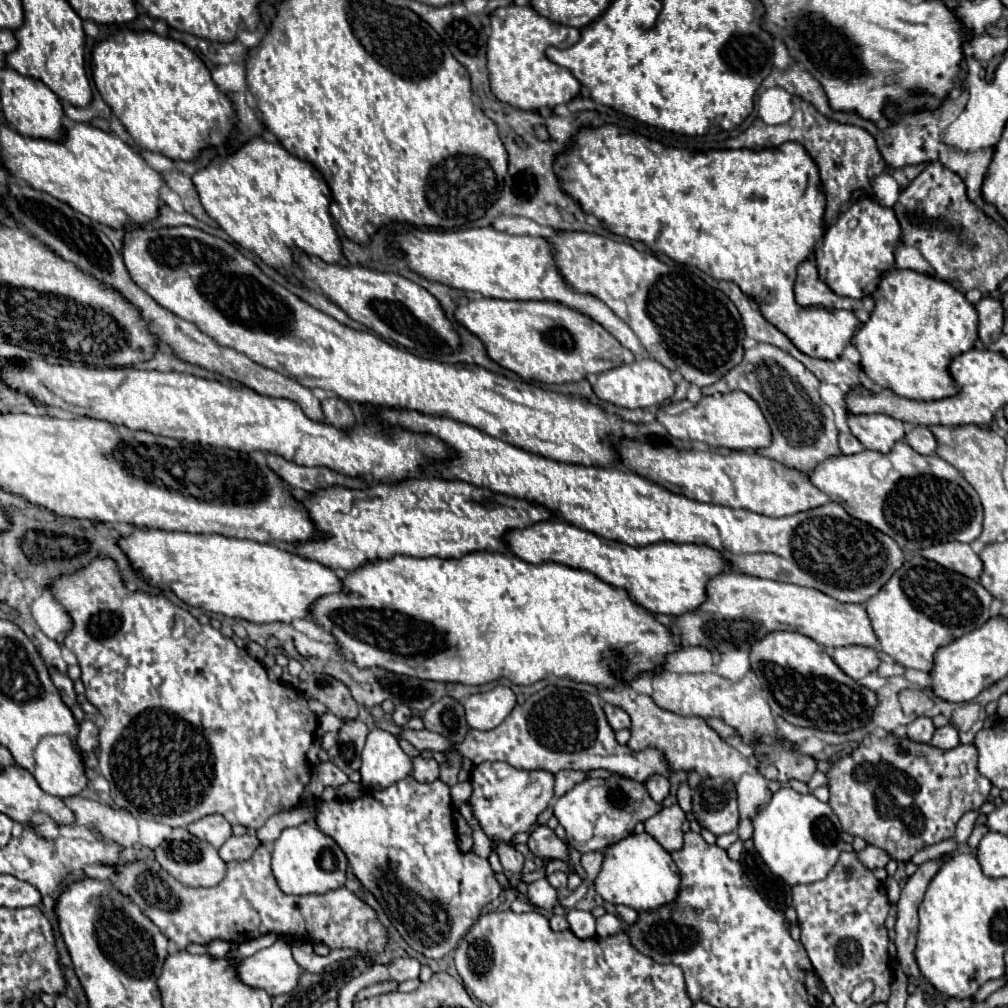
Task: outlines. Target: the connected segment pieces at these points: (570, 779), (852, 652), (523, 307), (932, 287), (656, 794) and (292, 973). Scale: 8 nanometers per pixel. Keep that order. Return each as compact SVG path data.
M560 771L554 773L554 799L560 799L564 793L568 793L568 789L572 789L576 783L584 781L586 773L584 771Z
M860 645L838 647L832 651L830 657L852 679L862 679L868 673L876 671L880 665L876 651L870 647L860 647Z
M474 297L466 305L458 305L456 319L482 339L490 359L526 381L562 385L634 361L634 353L622 347L602 325L560 303Z
M892 269L878 285L878 297L870 319L854 335L862 355L864 373L880 387L914 401L938 401L958 393L948 371L952 359L974 347L978 339L978 313L962 291L950 283L910 271Z
M654 775L650 781L646 781L646 789L654 801L664 801L664 797L670 793L670 781L662 775Z
M278 939L272 947L254 953L248 959L232 957L236 977L254 989L266 991L270 997L290 993L300 977L300 967L292 957L290 945Z

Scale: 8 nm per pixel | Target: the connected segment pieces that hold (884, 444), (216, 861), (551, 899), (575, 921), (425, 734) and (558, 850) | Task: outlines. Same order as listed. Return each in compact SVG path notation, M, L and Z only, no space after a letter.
M848 413L848 427L866 449L880 453L888 453L892 445L904 437L904 423L884 413L874 415Z
M174 829L172 835L154 849L154 859L176 881L180 881L188 887L214 887L226 875L226 863L220 859L218 851L212 845L208 845L206 841L200 841L198 837L188 833L186 829Z
M542 877L534 883L528 885L528 893L526 893L528 901L540 909L556 909L558 905L558 897L556 897L556 889L552 885L548 885L548 881Z
M570 909L566 919L568 919L568 925L570 925L570 931L576 937L590 939L590 937L596 935L596 923L594 923L592 913L586 913L586 911L580 911L580 909Z
M402 729L398 733L400 739L406 739L408 743L412 743L416 749L424 751L424 749L430 749L430 751L448 751L452 745L448 739L444 739L442 735L438 733L432 733L432 731L414 731L414 729Z
M542 825L542 827L536 827L536 829L530 833L526 845L528 845L528 849L530 849L536 857L546 859L546 861L550 861L550 859L566 859L566 857L568 857L568 845L566 845L564 841L560 841L560 839L554 835L552 829L548 829L548 827L544 827L544 825Z

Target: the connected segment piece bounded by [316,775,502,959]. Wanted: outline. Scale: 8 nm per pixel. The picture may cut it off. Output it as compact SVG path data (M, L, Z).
M408 775L382 791L366 793L354 801L332 799L328 803L320 803L316 823L320 831L330 835L342 847L354 875L368 891L374 893L404 941L430 959L440 959L448 951L456 949L458 941L476 923L482 909L502 893L502 885L498 883L488 859L474 853L470 857L470 853L462 853L458 849L450 787L440 779L432 783L418 783Z

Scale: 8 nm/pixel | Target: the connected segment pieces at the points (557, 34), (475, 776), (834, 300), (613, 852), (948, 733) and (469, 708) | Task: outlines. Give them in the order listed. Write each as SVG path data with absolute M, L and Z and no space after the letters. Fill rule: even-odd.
M508 5L500 7L490 15L492 35L488 39L488 71L492 93L502 101L522 111L538 111L542 107L554 109L556 105L566 105L580 93L580 81L576 77L552 63L546 57L548 47L572 47L580 39L580 31L554 23L538 15L532 7Z
M480 763L476 771L472 771L472 783L474 791L470 797L470 805L474 809L474 817L480 821L484 833L490 839L500 839L504 843L510 843L510 839L516 833L528 831L534 823L536 817L548 807L548 803L540 803L540 795L544 789L544 783L540 779L530 777L530 773L538 771L528 771L528 779L524 781L524 773L520 769L514 769L508 763Z
M804 261L798 267L798 277L794 285L796 301L800 305L820 305L828 309L848 309L856 311L862 307L860 299L850 299L850 297L840 297L836 295L820 277L814 261Z
M648 833L628 835L626 839L608 847L604 855L606 859L602 871L594 881L594 887L598 895L602 895L602 899L606 899L608 903L628 905L642 913L676 901L680 893L680 875L676 863L672 861L670 853L664 851L664 847L656 843Z
M946 725L946 727L940 727L936 729L932 741L930 741L934 747L938 749L954 749L960 745L960 739L958 739L958 731L954 725Z
M498 685L492 691L470 695L464 701L466 721L472 729L480 731L496 729L508 717L514 705L516 705L516 695L512 693L512 689Z

